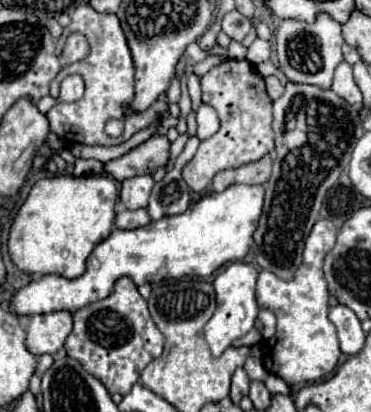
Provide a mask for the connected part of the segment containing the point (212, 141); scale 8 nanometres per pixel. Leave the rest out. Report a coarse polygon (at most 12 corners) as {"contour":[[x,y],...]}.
{"contour":[[247,59],[201,79],[221,129],[183,167],[195,193],[273,151],[271,99]]}

